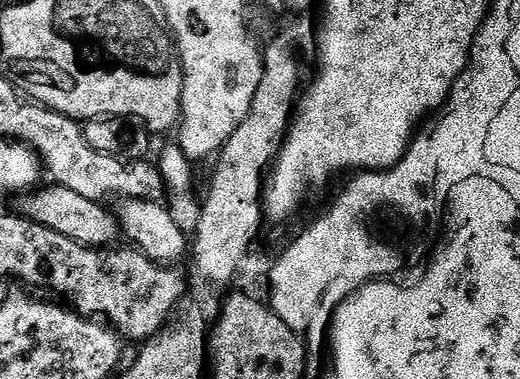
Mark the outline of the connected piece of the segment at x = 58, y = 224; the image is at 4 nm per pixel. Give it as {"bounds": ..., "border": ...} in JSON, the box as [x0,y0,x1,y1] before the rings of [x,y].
{"bounds":[16,184,122,250],"border":[[[56,184],[38,185],[36,188],[23,190],[16,195],[16,213],[22,218],[29,218],[35,224],[51,228],[59,232],[59,236],[67,236],[67,240],[75,240],[75,244],[90,246],[96,250],[103,250],[114,245],[118,237],[122,237],[121,225],[116,213],[108,210],[105,202],[87,200],[79,192],[71,188],[63,188]]]}

